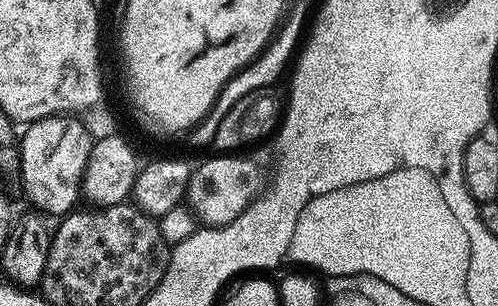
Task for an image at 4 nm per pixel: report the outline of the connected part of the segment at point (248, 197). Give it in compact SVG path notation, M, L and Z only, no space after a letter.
M216 153L199 168L193 170L188 180L187 206L205 227L225 227L251 205L262 187L260 171L248 159L239 159L236 153Z

